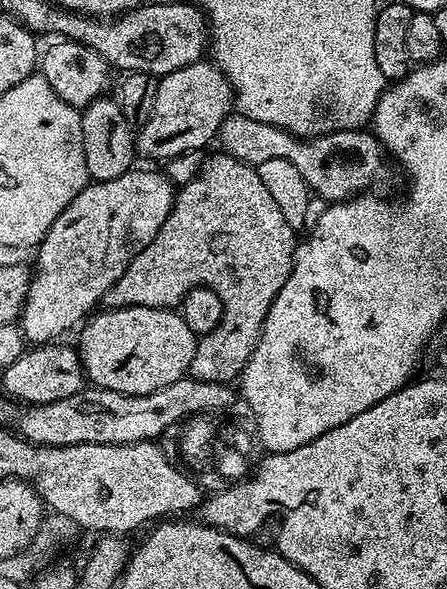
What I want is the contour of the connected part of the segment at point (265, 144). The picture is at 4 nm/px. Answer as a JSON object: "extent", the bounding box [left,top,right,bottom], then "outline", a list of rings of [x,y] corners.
{"extent":[218,112,386,203],"outline":[[[233,112],[220,125],[218,145],[228,156],[247,165],[270,163],[270,159],[286,159],[298,167],[309,190],[324,203],[346,201],[363,194],[384,173],[386,150],[375,132],[364,129],[337,129],[335,133],[322,133],[319,137],[296,137],[285,129],[262,123],[247,113]]]}

